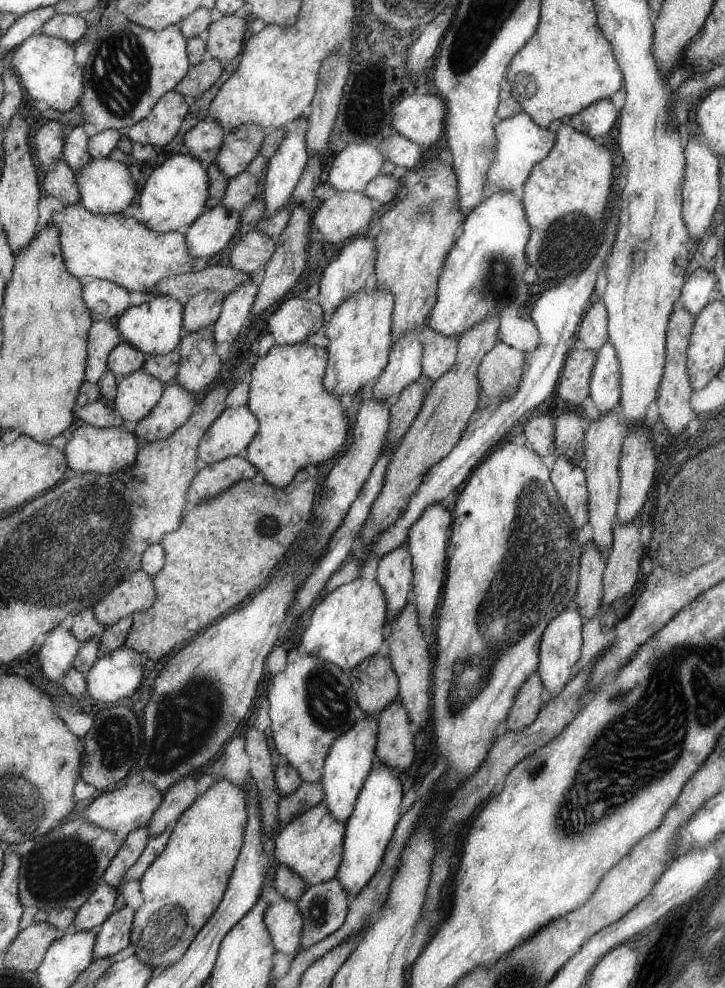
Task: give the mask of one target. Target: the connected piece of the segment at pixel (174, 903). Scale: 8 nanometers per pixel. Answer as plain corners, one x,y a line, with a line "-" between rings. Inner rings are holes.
228,779
218,780
179,816
176,826
171,830
166,848
148,867
139,880
143,903
137,908
123,907
112,913
101,924
95,942
95,958
108,958
132,943
136,956
147,965
155,968
159,965
170,966
178,962
190,948
199,930
211,920
215,910
226,895
234,872
236,858
242,852
246,834
246,792
240,785

